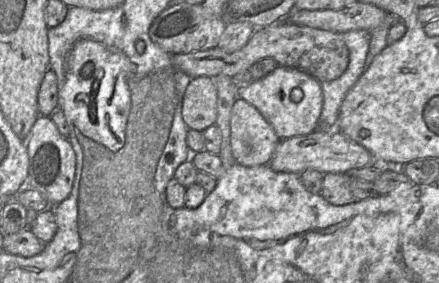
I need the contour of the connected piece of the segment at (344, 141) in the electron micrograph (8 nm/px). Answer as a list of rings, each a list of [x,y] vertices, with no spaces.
[[[318,128],[308,135],[280,140],[268,166],[276,172],[302,173],[307,169],[316,169],[323,174],[346,173],[365,166],[402,171],[404,169],[404,166],[375,159],[366,148],[334,128]]]

